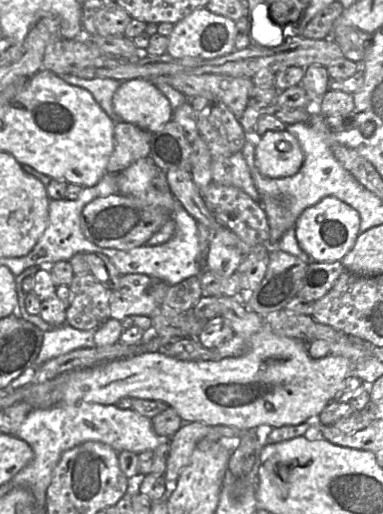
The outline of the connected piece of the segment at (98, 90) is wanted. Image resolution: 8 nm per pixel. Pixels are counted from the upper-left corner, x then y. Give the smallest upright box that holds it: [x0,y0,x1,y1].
[61,75,124,123]

